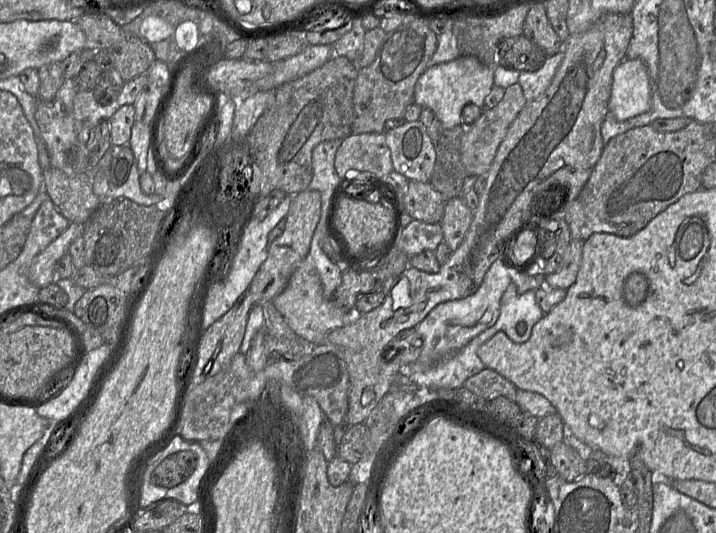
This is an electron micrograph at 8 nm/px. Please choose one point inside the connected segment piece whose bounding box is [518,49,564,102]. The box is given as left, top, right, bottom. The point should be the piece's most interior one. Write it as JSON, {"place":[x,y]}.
{"place":[534,83]}

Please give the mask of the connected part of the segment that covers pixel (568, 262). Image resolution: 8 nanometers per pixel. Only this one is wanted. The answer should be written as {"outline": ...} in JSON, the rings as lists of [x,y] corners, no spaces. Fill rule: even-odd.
{"outline":[[[571,237],[569,249],[565,252],[557,271],[545,276],[545,287],[568,289],[574,284],[582,259],[583,246],[584,241]]]}

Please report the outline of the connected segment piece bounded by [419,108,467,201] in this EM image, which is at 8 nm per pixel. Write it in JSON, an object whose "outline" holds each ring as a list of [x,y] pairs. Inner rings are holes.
{"outline":[[[422,108],[419,121],[425,126],[436,152],[429,183],[445,201],[460,196],[467,174],[461,158],[465,124],[445,128],[429,108]]]}

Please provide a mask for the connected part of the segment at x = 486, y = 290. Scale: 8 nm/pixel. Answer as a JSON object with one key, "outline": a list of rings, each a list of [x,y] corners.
{"outline":[[[504,257],[495,260],[478,290],[465,298],[440,303],[414,328],[420,334],[423,345],[420,356],[414,363],[435,365],[450,353],[467,345],[474,337],[492,327],[500,313],[501,298],[511,279]]]}

